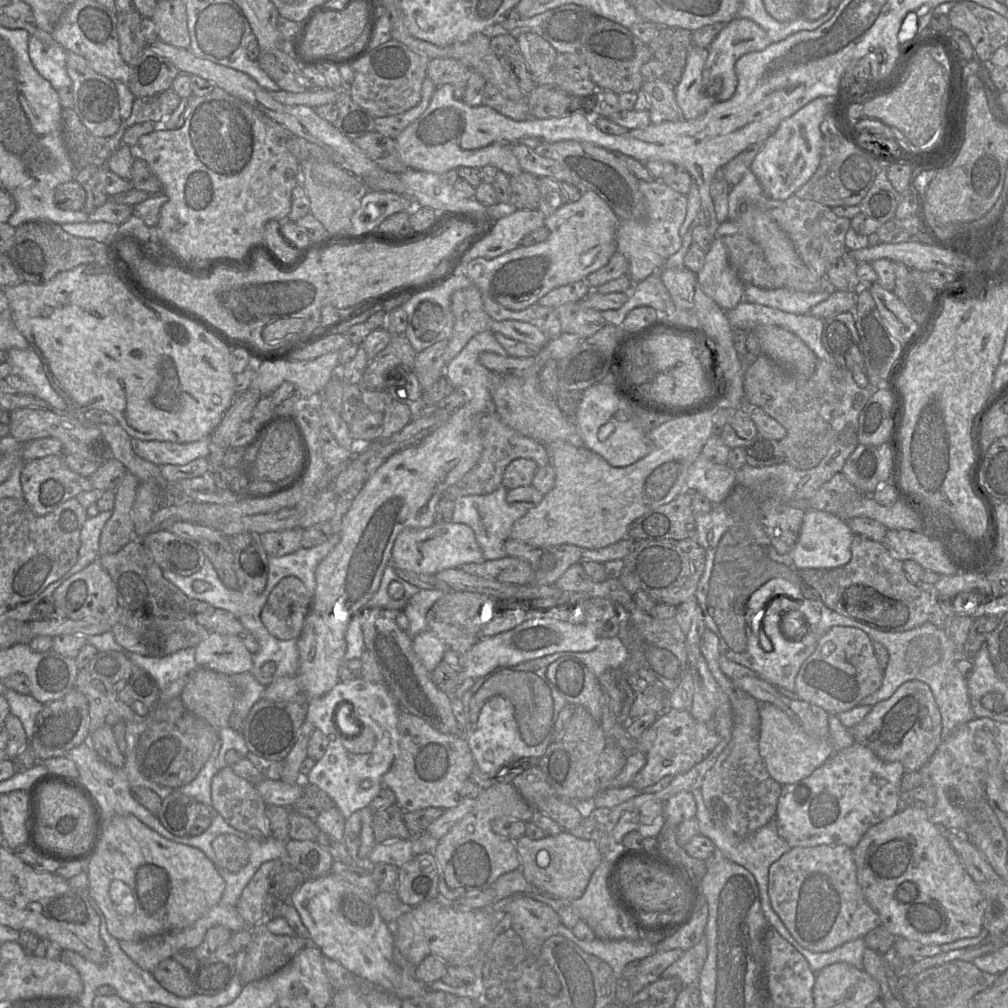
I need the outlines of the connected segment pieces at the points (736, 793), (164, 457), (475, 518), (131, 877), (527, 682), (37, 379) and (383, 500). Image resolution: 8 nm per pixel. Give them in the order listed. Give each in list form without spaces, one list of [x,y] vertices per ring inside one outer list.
[[[707,628],[700,638],[700,652],[713,677],[728,696],[733,712],[731,739],[706,773],[701,791],[713,823],[729,835],[745,838],[775,819],[782,785],[770,776],[759,753],[760,703],[722,672],[719,638]]]
[[[210,436],[189,443],[131,438],[131,445],[139,457],[158,466],[185,465],[197,458],[208,457]]]
[[[501,485],[490,494],[460,496],[454,500],[452,521],[470,526],[475,534],[485,560],[495,560],[506,556],[504,543],[510,538],[514,523],[523,517],[529,509],[519,503],[509,503],[506,500],[508,489]]]
[[[132,814],[105,820],[97,852],[88,861],[86,872],[89,895],[102,910],[108,932],[118,941],[141,941],[187,928],[220,903],[226,887],[218,868],[203,851],[161,836]]]
[[[618,636],[599,638],[598,645],[592,651],[585,652],[556,652],[541,658],[523,662],[514,666],[503,667],[486,675],[487,680],[477,688],[469,704],[466,728],[462,728],[462,735],[466,739],[472,752],[475,767],[485,773],[492,773],[501,767],[525,757],[541,758],[553,741],[553,732],[560,711],[568,704],[559,689],[547,676],[548,666],[561,657],[571,657],[582,661],[592,673],[599,678],[610,668],[620,668],[630,657],[630,653]]]
[[[11,348],[7,352],[12,368],[6,380],[11,386],[45,400],[54,411],[68,410],[64,399],[52,388],[34,349]]]
[[[487,330],[473,336],[461,352],[447,363],[444,375],[454,389],[468,387],[472,390],[472,397],[463,406],[452,412],[449,418],[431,433],[394,452],[363,483],[361,490],[342,519],[339,542],[318,564],[315,572],[316,587],[301,634],[297,639],[299,651],[297,677],[309,699],[324,696],[340,682],[339,667],[344,662],[347,627],[352,617],[378,590],[384,569],[391,561],[392,548],[397,535],[404,529],[423,529],[434,524],[436,506],[444,491],[459,481],[481,457],[484,446],[479,431],[479,417],[488,411],[494,411],[491,396],[492,385],[494,375],[498,375],[479,362],[479,356],[483,352],[509,356],[495,339],[494,333]]]

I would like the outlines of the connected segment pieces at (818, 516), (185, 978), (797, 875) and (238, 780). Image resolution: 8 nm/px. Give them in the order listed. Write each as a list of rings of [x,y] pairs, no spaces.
[[[809,508],[805,512],[798,539],[790,552],[795,569],[832,569],[851,560],[854,533],[844,519],[822,510]]]
[[[173,957],[161,962],[152,974],[163,988],[176,996],[187,998],[195,995],[189,971]]]
[[[819,845],[814,847],[791,848],[770,866],[768,892],[771,905],[785,927],[803,948],[812,952],[822,953],[831,951],[846,942],[858,938],[864,938],[868,932],[881,925],[879,915],[869,905],[862,893],[862,889],[857,880],[856,865],[853,859],[853,849],[847,845]]]
[[[232,765],[220,769],[211,782],[212,805],[228,824],[258,840],[271,837],[271,828],[266,815],[267,804],[255,785],[238,776]]]

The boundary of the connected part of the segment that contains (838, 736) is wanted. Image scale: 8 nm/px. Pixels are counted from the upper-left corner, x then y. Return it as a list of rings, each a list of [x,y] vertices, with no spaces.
[[[859,622],[858,624],[862,625],[862,631],[873,642],[879,642],[887,649],[889,661],[879,690],[862,699],[859,706],[849,711],[828,715],[829,737],[834,753],[855,743],[849,729],[859,724],[875,704],[889,699],[903,683],[911,680],[919,680],[930,687],[942,718],[942,740],[958,727],[976,718],[967,688],[968,677],[964,677],[956,668],[958,652],[945,629],[925,623],[908,631],[892,633],[878,631]]]

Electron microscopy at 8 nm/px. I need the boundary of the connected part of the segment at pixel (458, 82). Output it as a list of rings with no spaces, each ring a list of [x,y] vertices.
[[[452,58],[430,59],[427,67],[427,77],[436,87],[450,84],[454,88],[454,98],[462,100],[471,69]]]

